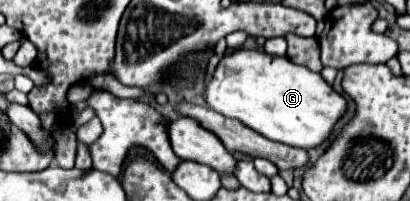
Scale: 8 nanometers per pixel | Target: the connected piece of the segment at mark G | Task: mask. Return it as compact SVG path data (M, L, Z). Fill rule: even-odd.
M234 49L216 65L202 93L206 105L216 113L238 119L256 133L292 147L312 149L328 141L346 103L320 73L292 63L288 57L268 55L262 49Z

